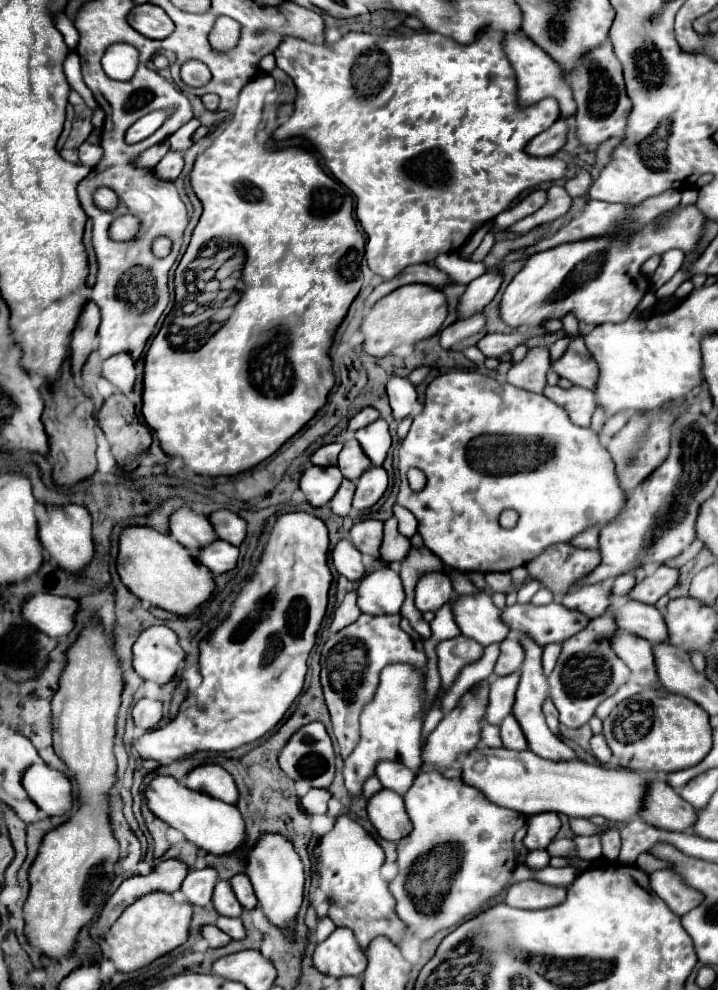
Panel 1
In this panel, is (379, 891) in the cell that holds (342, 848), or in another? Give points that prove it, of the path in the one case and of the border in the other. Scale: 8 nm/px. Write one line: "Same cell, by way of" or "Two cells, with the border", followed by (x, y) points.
Same cell, by way of (361, 869)

